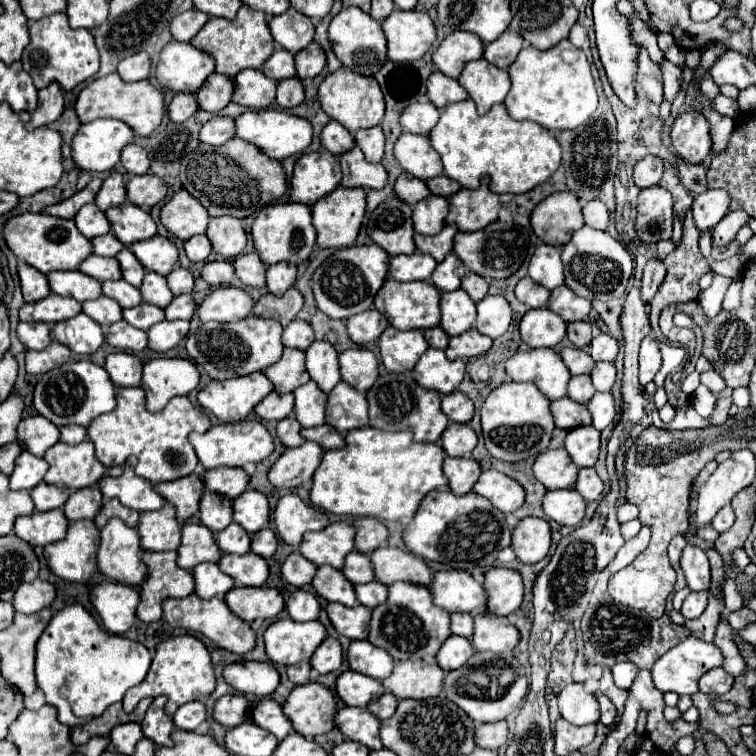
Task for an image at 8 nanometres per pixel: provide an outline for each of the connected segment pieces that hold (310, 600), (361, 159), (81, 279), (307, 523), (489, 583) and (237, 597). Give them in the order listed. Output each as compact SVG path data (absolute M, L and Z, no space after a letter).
M297 589L295 593L291 593L291 597L287 601L287 611L293 621L313 621L319 617L321 605L319 605L317 597L311 595L309 591Z
M359 147L341 155L343 169L343 187L365 187L365 189L383 189L387 185L387 171L381 163L369 163Z
M51 271L47 279L53 293L61 297L73 297L79 303L103 295L101 283L81 271Z
M285 495L277 503L275 523L281 539L297 547L307 531L325 529L329 525L329 517L325 511L301 501L299 495Z
M493 567L485 573L483 587L489 593L487 609L493 615L511 615L523 603L523 579L507 567Z
M235 587L225 595L225 603L247 623L255 619L273 619L285 607L281 591L273 587Z

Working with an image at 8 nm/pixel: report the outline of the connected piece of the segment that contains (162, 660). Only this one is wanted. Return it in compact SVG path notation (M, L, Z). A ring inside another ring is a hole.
M195 635L169 637L157 645L157 653L153 657L151 669L149 669L147 677L143 679L143 683L139 683L137 687L131 687L125 693L123 709L127 713L131 713L143 697L167 695L169 701L165 705L165 711L169 715L173 715L183 703L197 701L197 699L203 699L205 695L211 695L215 685L217 685L217 679L215 679L215 671L213 671L213 663L211 663L211 653L205 647L205 643L201 639L197 639Z

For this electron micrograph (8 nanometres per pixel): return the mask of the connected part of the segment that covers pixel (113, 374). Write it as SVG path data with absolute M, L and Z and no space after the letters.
M125 351L111 353L105 361L105 369L115 387L137 387L143 379L143 363Z

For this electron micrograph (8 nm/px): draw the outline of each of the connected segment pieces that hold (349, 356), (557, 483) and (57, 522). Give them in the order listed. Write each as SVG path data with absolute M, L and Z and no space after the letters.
M347 349L339 355L341 379L361 393L369 391L379 377L379 361L369 349Z
M547 449L543 451L533 465L535 477L547 489L571 489L577 481L577 465L569 459L565 449Z
M53 509L45 513L33 513L29 517L17 517L15 535L25 539L33 547L45 547L49 543L61 541L67 535L69 521L63 515L63 509Z

